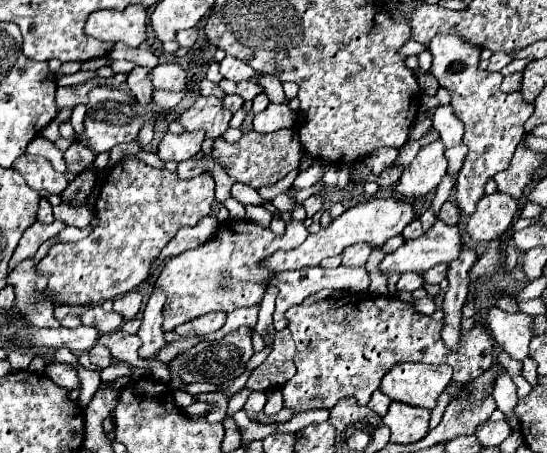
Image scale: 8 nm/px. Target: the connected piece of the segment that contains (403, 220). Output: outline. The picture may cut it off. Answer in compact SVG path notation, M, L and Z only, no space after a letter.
M394 197L372 199L368 203L360 203L360 205L352 207L352 209L348 209L342 217L334 219L330 227L320 229L314 235L308 235L308 239L300 247L290 249L290 251L276 251L272 257L268 257L264 261L264 265L268 269L274 269L274 271L292 271L292 269L320 265L322 259L340 255L348 245L354 245L354 243L374 243L374 245L382 247L390 237L400 235L402 229L408 223L412 223L416 217L418 217L418 213L414 211L410 201L394 199Z

